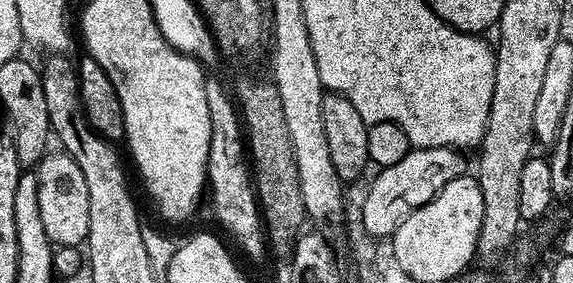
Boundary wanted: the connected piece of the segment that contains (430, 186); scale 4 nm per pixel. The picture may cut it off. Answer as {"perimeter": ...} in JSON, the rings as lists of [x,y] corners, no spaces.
{"perimeter":[[[416,147],[408,155],[401,157],[401,161],[397,161],[397,165],[382,168],[378,172],[379,176],[372,181],[371,185],[369,184],[369,188],[366,190],[363,207],[364,229],[379,241],[394,236],[395,230],[399,228],[401,221],[405,221],[405,217],[409,217],[409,213],[421,209],[421,205],[433,201],[433,197],[445,184],[465,174],[468,167],[466,161],[463,160],[463,155],[462,150],[454,147]]]}

